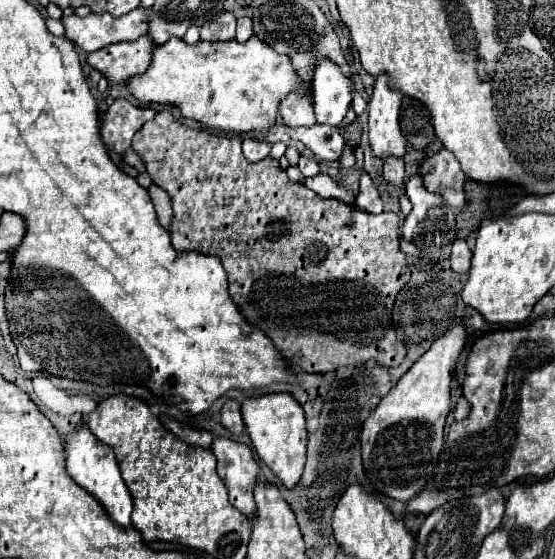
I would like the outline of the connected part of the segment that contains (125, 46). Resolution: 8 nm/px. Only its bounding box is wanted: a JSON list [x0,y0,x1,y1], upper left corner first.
[87,36,157,82]

